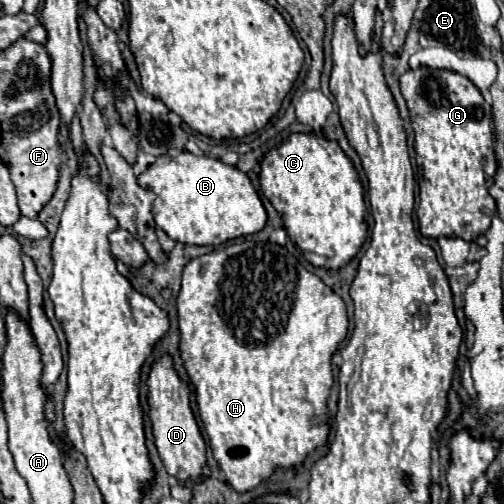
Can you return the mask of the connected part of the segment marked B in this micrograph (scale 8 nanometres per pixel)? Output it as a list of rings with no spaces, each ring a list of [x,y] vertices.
[[[180,152],[176,158],[158,156],[144,174],[138,176],[138,184],[146,190],[152,190],[158,200],[154,200],[154,220],[160,230],[164,230],[172,240],[196,246],[220,246],[228,240],[260,232],[266,224],[266,210],[254,190],[250,178],[234,166],[224,164],[218,158],[194,156],[190,152]]]

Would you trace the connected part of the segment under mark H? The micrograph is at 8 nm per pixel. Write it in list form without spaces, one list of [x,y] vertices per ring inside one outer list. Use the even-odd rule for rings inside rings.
[[[244,240],[238,244],[230,244],[222,250],[214,250],[210,254],[204,254],[200,258],[194,258],[186,268],[182,276],[182,288],[176,298],[178,308],[178,326],[180,326],[180,358],[184,362],[186,374],[196,390],[196,404],[200,420],[206,428],[206,434],[210,436],[210,448],[214,454],[214,460],[218,462],[220,472],[224,474],[226,482],[236,492],[250,492],[256,486],[270,480],[276,468],[294,470],[304,462],[304,458],[316,450],[322,448],[330,434],[330,418],[328,418],[328,396],[330,388],[334,384],[332,376],[332,354],[340,346],[340,342],[348,334],[348,316],[346,306],[340,296],[334,294],[332,288],[328,288],[318,276],[308,272],[292,254],[288,254],[278,244],[262,244],[254,240]]]

